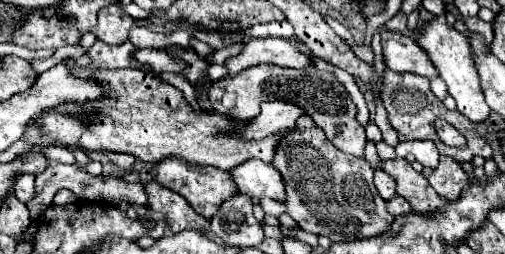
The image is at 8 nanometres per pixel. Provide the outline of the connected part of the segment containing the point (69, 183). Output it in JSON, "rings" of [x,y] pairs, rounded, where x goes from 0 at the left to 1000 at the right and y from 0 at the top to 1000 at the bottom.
{"rings":[[[101,634],[93,650],[93,665],[73,697],[73,720],[69,720],[73,752],[69,752],[69,783],[57,783],[53,791],[53,823],[61,831],[61,862],[77,862],[81,839],[101,807],[101,783],[105,768],[117,752],[117,744],[137,744],[145,752],[156,783],[168,783],[168,791],[204,791],[204,799],[224,799],[232,783],[248,783],[263,807],[291,807],[291,760],[287,760],[287,736],[283,720],[251,720],[240,705],[240,689],[196,689],[196,697],[184,697],[168,673],[160,673],[152,650],[125,650],[117,634]]]}

